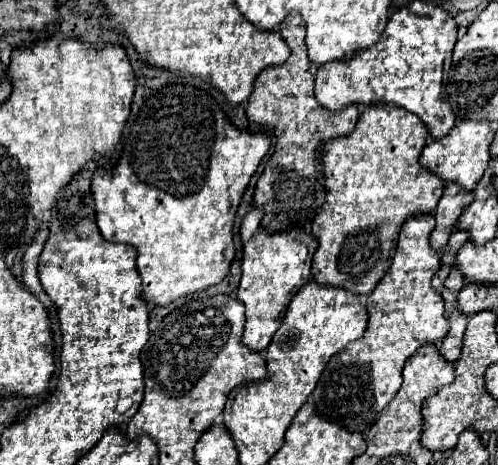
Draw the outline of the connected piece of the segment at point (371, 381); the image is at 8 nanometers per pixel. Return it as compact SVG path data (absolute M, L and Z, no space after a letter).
M411 215L407 223L403 225L399 233L397 251L393 257L393 263L387 271L387 275L377 283L373 293L367 297L367 311L369 311L369 323L365 329L365 335L351 345L343 347L337 355L331 357L327 363L315 391L313 391L313 403L321 415L327 415L333 423L341 423L351 431L367 433L371 423L379 417L379 413L385 409L385 405L395 397L395 393L401 387L401 371L405 361L425 343L439 343L449 327L445 317L445 305L443 297L433 289L431 279L441 267L441 255L435 253L429 245L429 235L435 229L435 215Z

